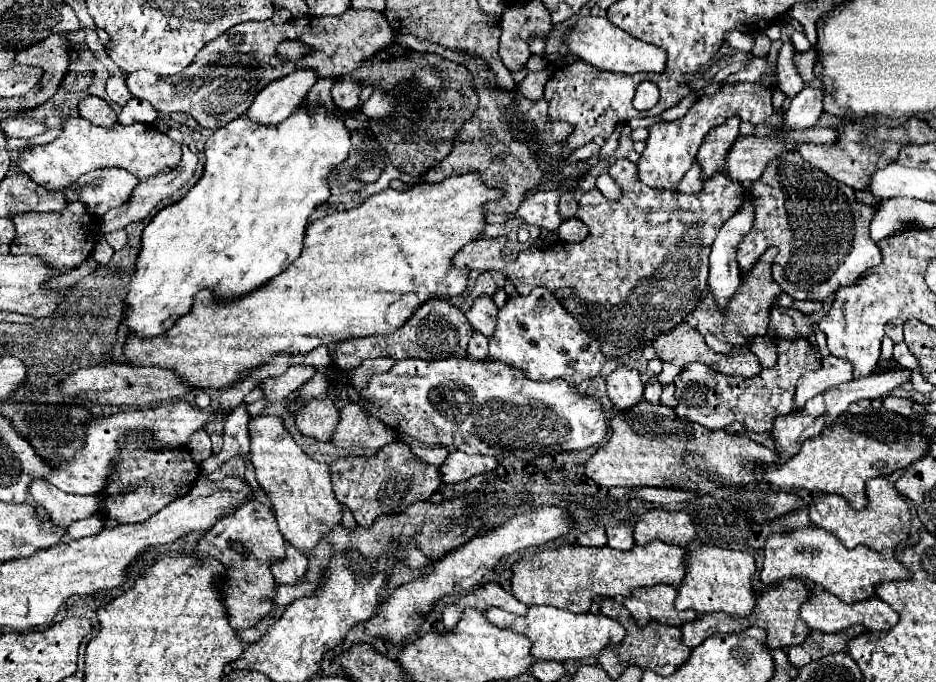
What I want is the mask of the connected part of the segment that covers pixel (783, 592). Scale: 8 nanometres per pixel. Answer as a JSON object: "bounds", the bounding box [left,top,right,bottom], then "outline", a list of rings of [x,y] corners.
{"bounds":[755,579,811,649],"outline":[[[787,579],[777,587],[771,587],[767,591],[763,591],[757,597],[757,607],[755,613],[757,617],[763,621],[763,629],[767,631],[767,645],[771,649],[787,649],[791,645],[799,645],[807,639],[807,635],[811,633],[809,625],[799,617],[799,607],[809,599],[811,591],[807,587],[805,581],[799,579]]]}

